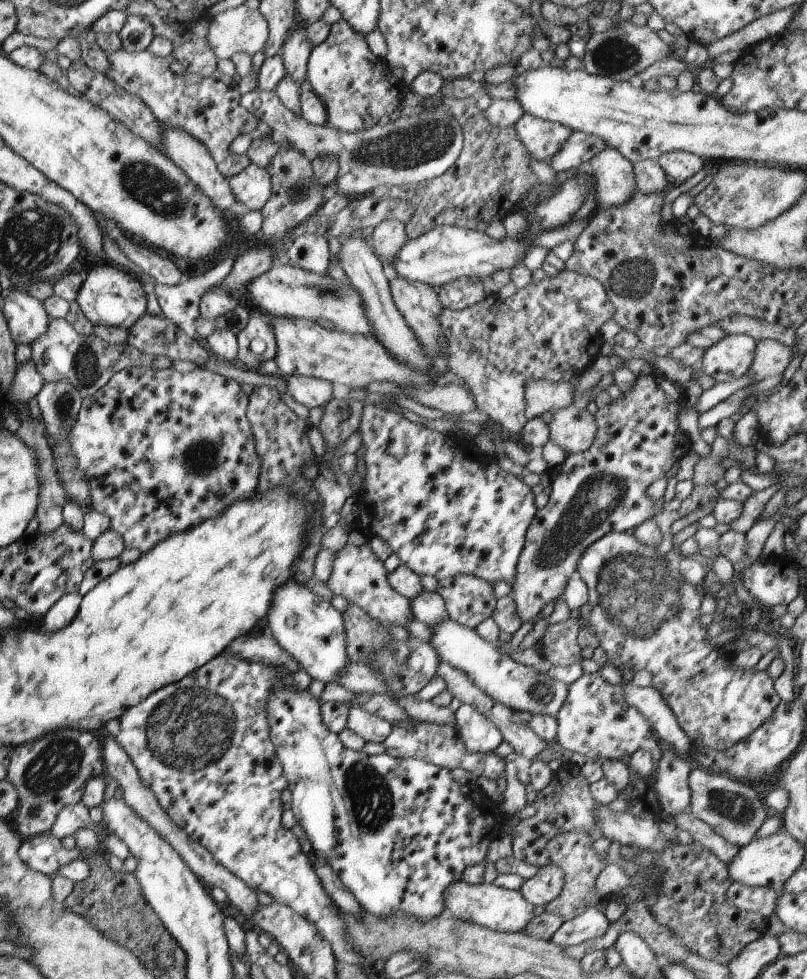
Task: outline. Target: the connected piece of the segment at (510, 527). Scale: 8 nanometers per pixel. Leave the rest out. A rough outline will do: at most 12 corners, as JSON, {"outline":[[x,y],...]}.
{"outline":[[378,404],[367,538],[436,581],[513,587],[538,512],[475,441]]}

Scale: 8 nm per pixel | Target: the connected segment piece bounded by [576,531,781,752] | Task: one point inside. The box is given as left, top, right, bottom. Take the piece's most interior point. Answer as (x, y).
(645, 617)

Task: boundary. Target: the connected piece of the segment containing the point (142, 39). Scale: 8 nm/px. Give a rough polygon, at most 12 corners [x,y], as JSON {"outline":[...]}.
{"outline":[[127,15],[118,33],[122,50],[146,49],[154,36],[152,25]]}

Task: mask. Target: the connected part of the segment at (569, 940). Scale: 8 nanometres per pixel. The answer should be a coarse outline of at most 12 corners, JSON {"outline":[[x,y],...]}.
{"outline":[[588,907],[563,921],[551,936],[567,950],[601,937],[609,927],[603,911]]}

